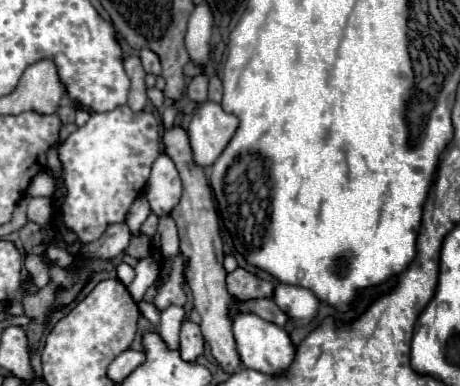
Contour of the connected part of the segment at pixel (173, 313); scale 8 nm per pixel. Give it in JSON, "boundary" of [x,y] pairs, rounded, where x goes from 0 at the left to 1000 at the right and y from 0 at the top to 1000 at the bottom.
{"boundary":[[[365,795],[348,816],[348,868],[357,873],[357,883],[365,883],[365,894],[374,894],[374,904],[387,899],[387,863],[400,826],[404,826],[400,795]]]}

